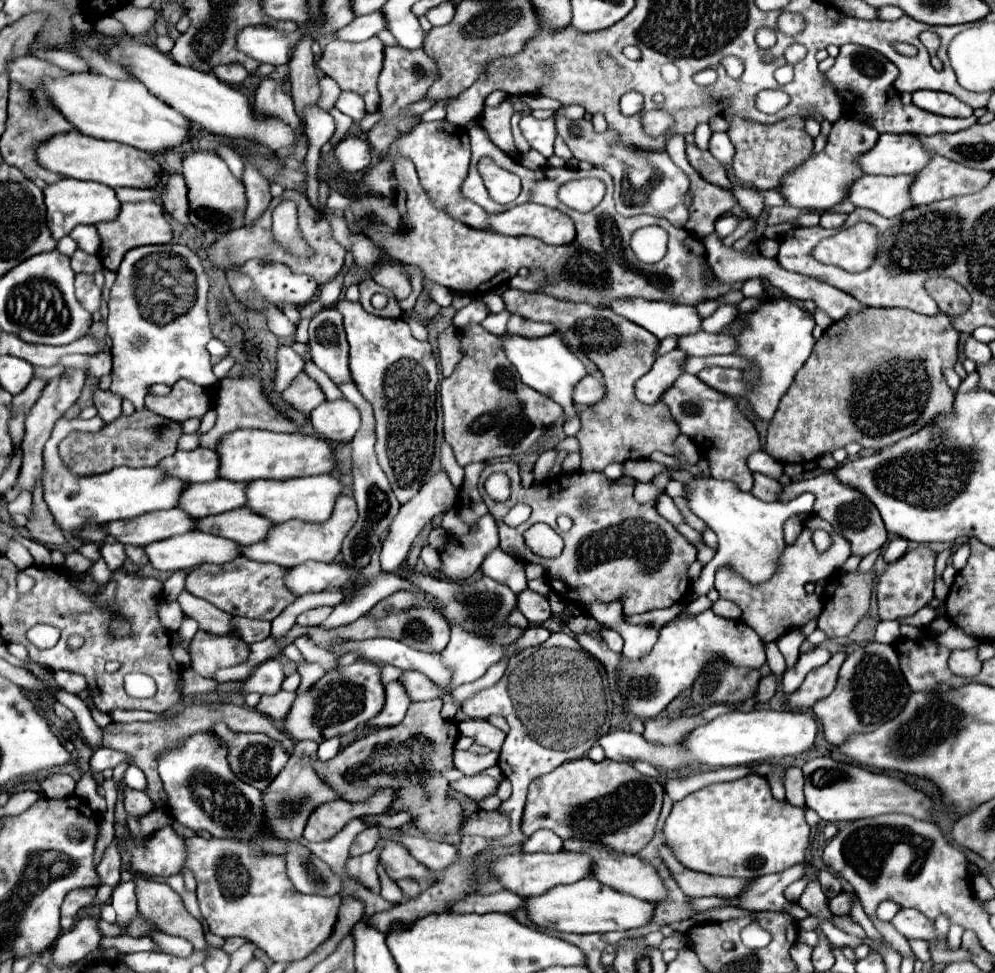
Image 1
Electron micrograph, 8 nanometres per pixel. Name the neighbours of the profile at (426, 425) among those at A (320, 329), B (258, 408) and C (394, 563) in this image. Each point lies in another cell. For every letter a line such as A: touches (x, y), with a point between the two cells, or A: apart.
A: touches (348, 359)
B: apart
C: touches (417, 491)

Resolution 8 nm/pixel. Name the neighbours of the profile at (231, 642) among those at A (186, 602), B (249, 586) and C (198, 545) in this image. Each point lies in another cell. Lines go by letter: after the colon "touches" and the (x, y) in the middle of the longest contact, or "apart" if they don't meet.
A: touches (215, 633)
B: apart
C: apart

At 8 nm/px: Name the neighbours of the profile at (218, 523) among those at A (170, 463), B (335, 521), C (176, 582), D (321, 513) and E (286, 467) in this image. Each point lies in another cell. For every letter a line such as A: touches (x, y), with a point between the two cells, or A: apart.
A: apart
B: touches (261, 539)
C: apart
D: touches (258, 514)
E: apart

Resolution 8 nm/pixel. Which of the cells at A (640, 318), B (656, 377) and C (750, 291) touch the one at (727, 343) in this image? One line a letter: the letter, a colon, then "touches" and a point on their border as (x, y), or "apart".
A: touches (690, 334)
B: touches (682, 351)
C: apart

